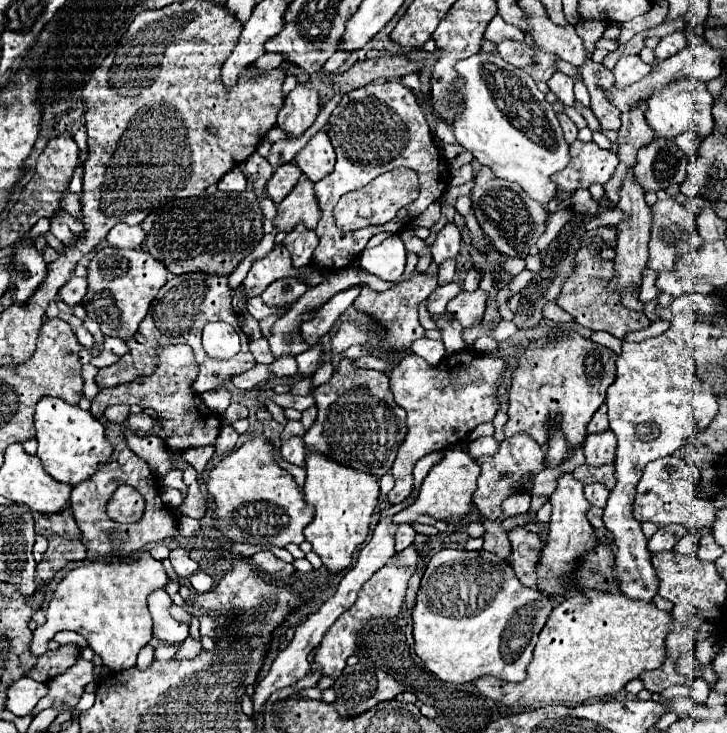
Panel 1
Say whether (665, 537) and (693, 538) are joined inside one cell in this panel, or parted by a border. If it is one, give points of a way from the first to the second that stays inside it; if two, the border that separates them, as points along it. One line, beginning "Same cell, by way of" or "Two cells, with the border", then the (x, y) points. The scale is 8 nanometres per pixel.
Two cells, with the border (673, 550), (673, 547), (688, 533), (688, 531)

